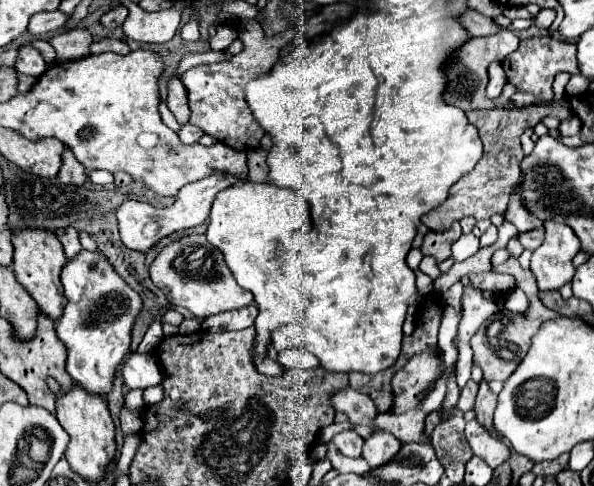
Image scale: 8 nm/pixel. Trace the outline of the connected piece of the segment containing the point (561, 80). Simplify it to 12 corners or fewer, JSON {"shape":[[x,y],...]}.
{"shape":[[571,74],[555,76],[555,102],[565,98],[565,86]]}

